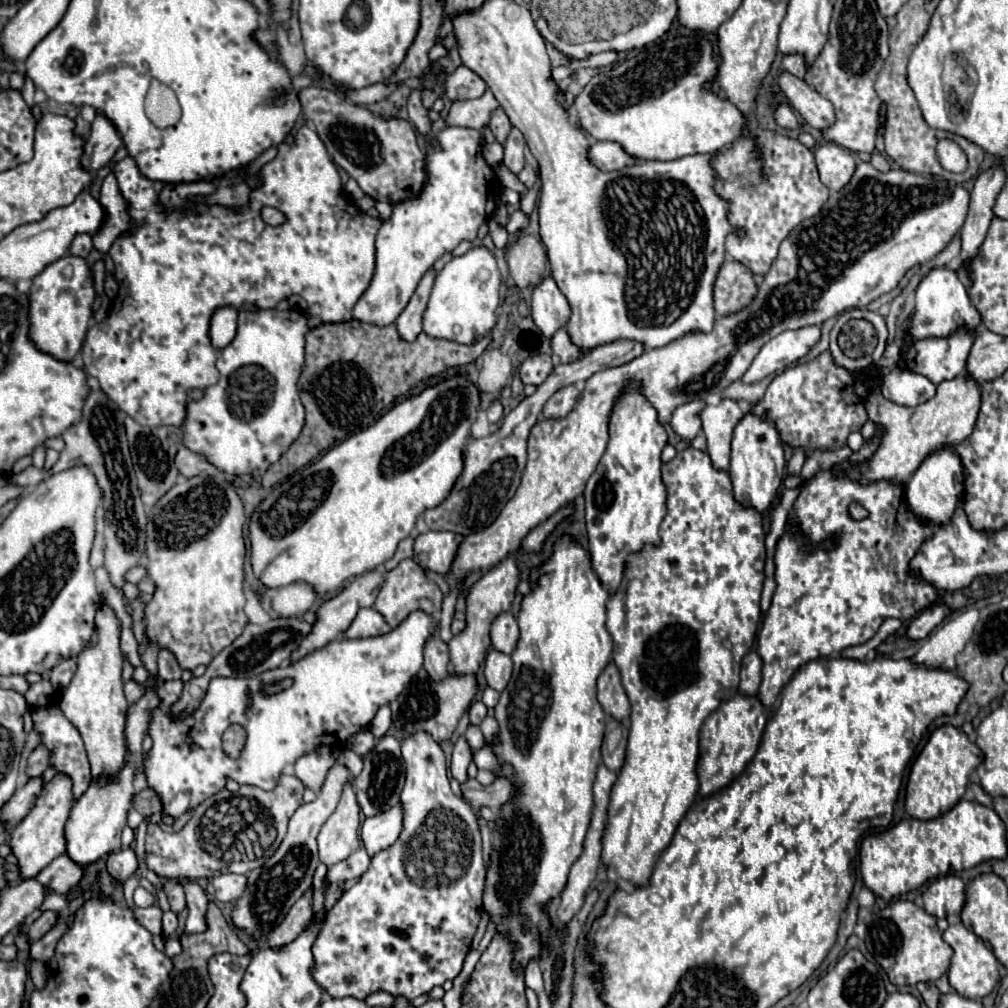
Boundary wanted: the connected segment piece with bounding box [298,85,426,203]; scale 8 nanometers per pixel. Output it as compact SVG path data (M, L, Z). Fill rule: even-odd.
M318 85L300 89L298 99L304 117L314 123L316 133L334 163L356 179L366 195L378 201L396 203L420 193L426 181L424 153L416 143L416 133L410 121L374 115L366 107L348 103L334 91Z

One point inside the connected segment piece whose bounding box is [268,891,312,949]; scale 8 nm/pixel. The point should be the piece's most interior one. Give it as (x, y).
(298, 917)

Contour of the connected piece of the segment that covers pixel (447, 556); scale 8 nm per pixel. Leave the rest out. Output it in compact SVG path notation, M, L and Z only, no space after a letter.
M426 531L416 535L414 539L414 555L412 559L424 567L432 569L434 573L444 575L450 565L456 549L464 537L452 531Z

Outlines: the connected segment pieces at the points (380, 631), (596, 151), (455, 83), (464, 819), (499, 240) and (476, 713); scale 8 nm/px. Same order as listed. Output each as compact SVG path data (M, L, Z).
M368 607L368 609L360 609L358 615L354 617L354 621L350 623L350 627L344 631L346 639L366 639L366 637L376 637L376 635L384 635L388 633L388 623L380 617L380 613L376 613L376 609Z
M592 141L588 147L588 161L600 171L614 171L634 163L634 159L628 157L628 153L620 149L620 145L608 141Z
M460 65L454 73L450 73L450 75L444 79L442 91L444 91L444 95L446 95L450 101L478 99L478 97L484 95L486 83L484 83L474 71L470 71L468 67Z
M414 733L408 735L402 743L402 757L406 763L406 783L404 789L400 793L400 805L402 805L402 833L398 837L396 843L392 843L388 849L376 853L376 857L372 857L368 871L360 877L360 881L356 885L352 885L348 891L342 893L342 897L338 899L338 903L326 913L324 923L320 927L320 933L312 945L312 955L314 955L314 965L312 965L312 979L324 989L324 993L328 993L330 997L356 997L356 999L366 999L370 993L376 991L386 991L390 995L402 995L406 999L414 999L420 997L424 993L428 993L432 987L442 985L448 979L454 979L464 963L464 957L470 949L472 937L478 929L480 923L480 897L484 891L484 859L482 859L482 837L478 831L478 823L476 823L476 815L472 811L472 807L458 799L448 783L448 769L446 769L446 761L444 761L444 753L440 749L440 745L436 741L432 741L432 737L428 737L428 733Z
M494 219L488 221L488 227L490 227L490 237L492 237L494 245L496 245L498 249L504 249L506 243L508 243L508 233L506 233L506 229L504 229L502 225L498 225Z
M474 701L468 709L468 715L470 715L470 723L480 725L480 721L486 717L486 705L482 701Z

